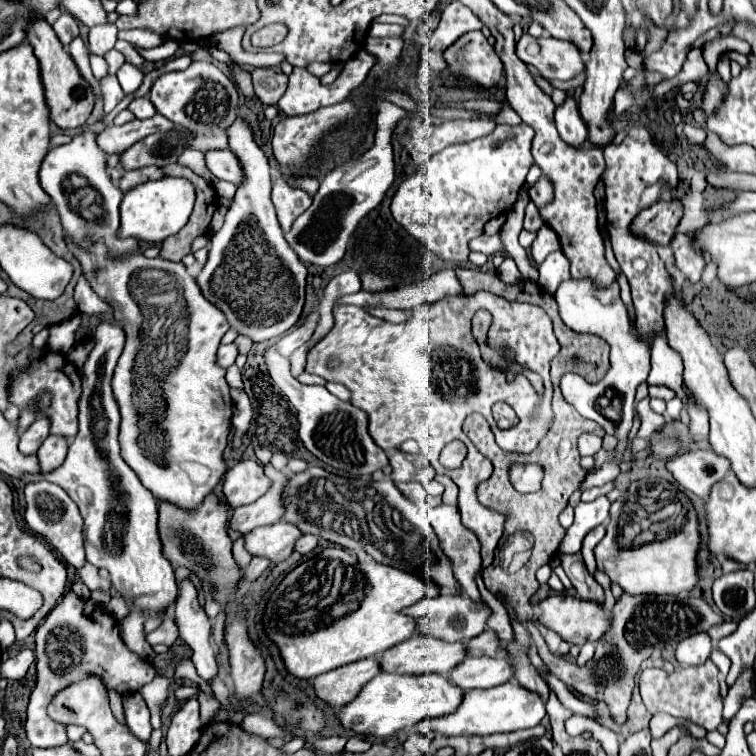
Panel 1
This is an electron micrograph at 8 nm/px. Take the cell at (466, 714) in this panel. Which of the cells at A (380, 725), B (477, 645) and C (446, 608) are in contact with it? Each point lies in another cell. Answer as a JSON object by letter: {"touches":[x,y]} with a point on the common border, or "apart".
{"A":{"touches":[445,714]},"B":"apart","C":"apart"}

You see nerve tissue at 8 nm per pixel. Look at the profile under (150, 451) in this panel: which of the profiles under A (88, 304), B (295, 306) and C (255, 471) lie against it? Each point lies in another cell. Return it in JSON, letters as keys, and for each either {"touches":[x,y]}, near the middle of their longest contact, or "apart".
{"A":{"touches":[96,293]},"B":{"touches":[212,303]},"C":{"touches":[222,476]}}

